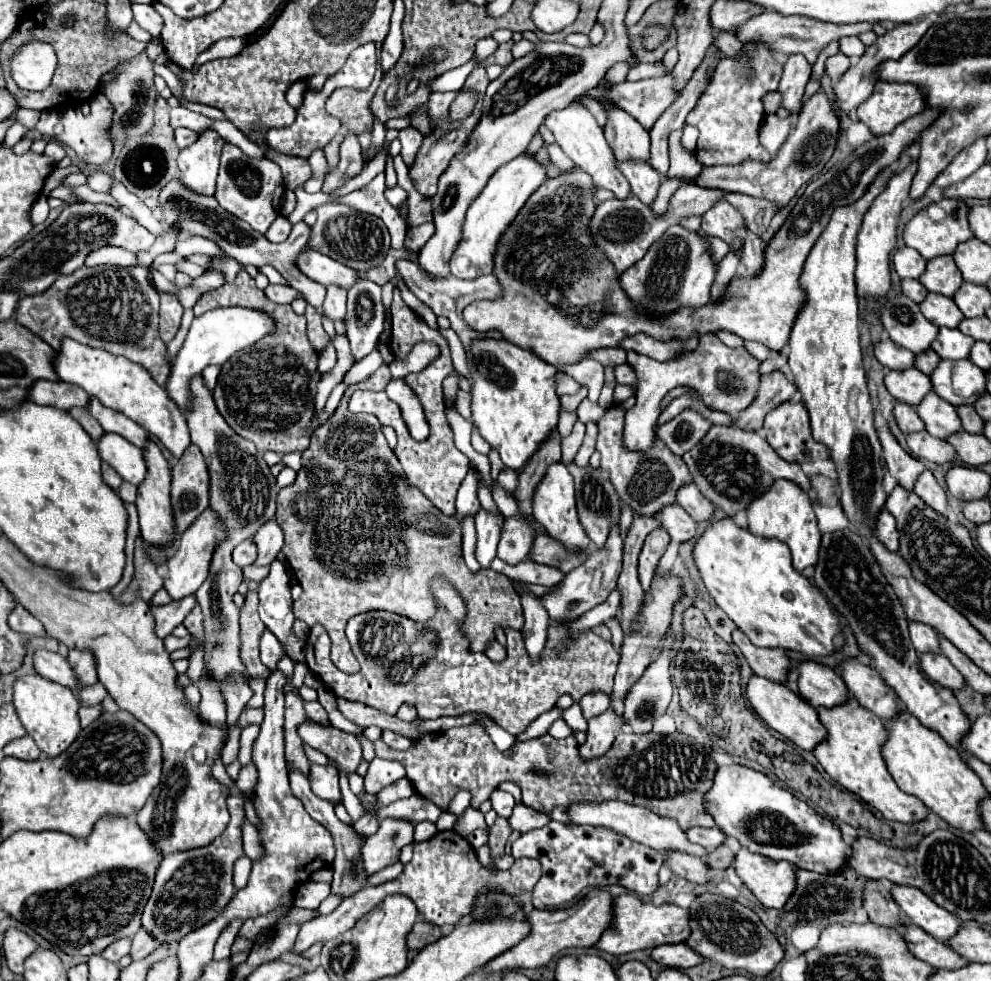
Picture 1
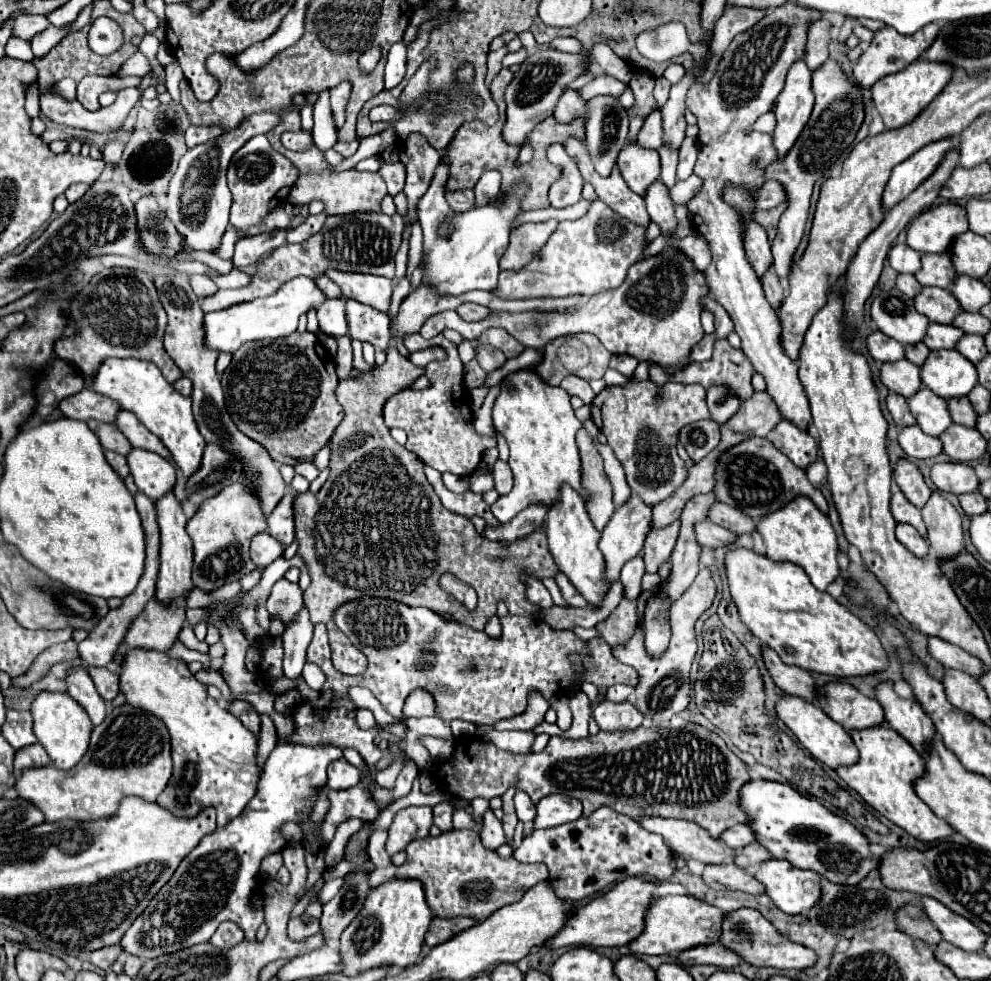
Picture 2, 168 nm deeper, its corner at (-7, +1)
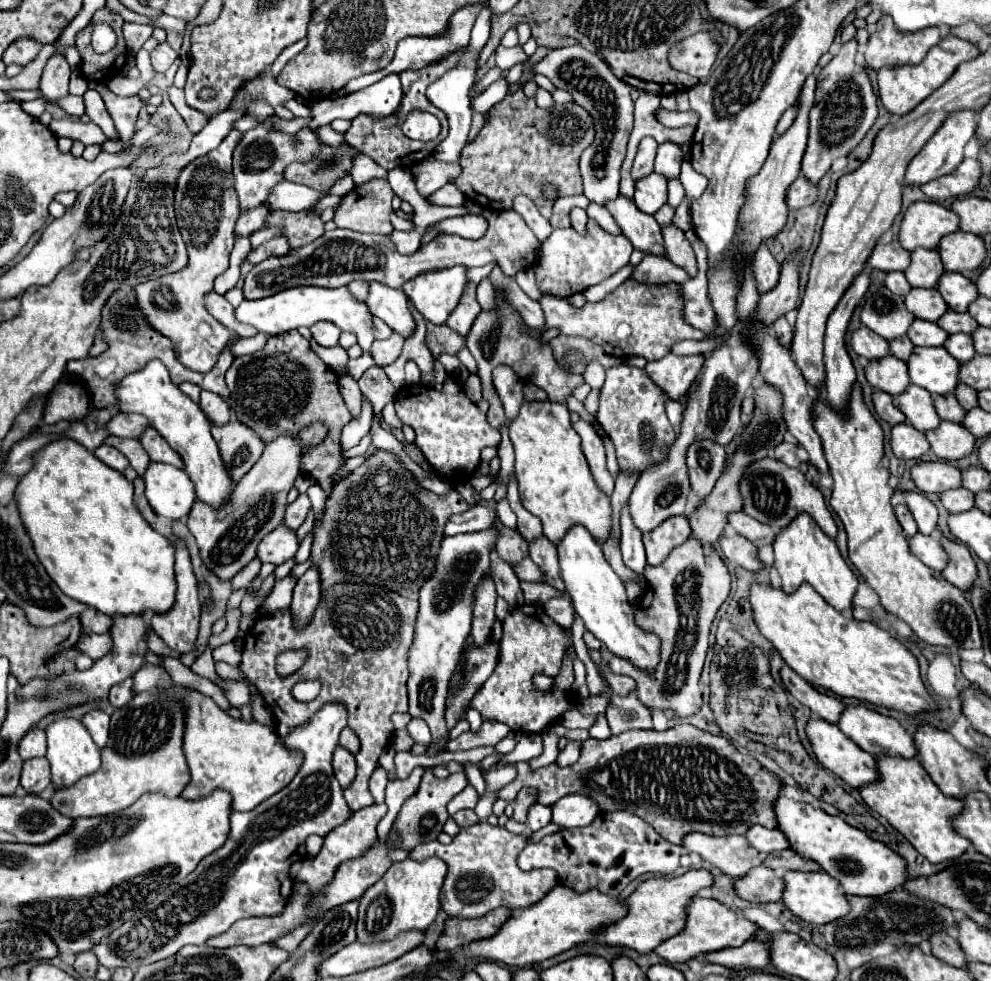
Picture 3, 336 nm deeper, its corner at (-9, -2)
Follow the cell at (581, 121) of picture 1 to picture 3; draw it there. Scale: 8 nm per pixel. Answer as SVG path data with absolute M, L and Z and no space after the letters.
M623 195L617 197L615 201L607 203L607 209L615 217L615 221L619 223L623 235L631 241L633 249L643 251L647 255L665 257L661 227L655 223L653 215L641 213L635 207L635 203L625 199Z

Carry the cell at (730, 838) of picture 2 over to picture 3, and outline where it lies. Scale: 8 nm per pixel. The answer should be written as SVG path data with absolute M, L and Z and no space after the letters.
M753 825L747 833L745 833L747 841L751 845L755 845L757 851L761 853L771 853L771 851L783 851L789 849L789 841L783 835L783 831L779 829L765 829L761 825Z

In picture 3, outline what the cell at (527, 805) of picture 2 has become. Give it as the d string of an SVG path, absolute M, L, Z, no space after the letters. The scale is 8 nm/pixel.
M533 805L529 809L529 817L527 817L527 825L531 831L539 831L541 827L545 827L547 823L551 823L551 807L545 805Z

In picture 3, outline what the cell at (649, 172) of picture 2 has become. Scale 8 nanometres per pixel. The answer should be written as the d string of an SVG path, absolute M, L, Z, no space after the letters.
M651 173L635 183L635 205L647 215L655 215L667 203L667 179Z

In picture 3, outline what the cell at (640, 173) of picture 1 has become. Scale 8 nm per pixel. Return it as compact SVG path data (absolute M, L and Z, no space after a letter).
M669 225L663 229L663 239L665 239L665 249L667 249L667 257L681 267L689 277L697 277L697 261L695 261L695 253L689 245L689 241L685 239L683 231L675 229L675 225Z

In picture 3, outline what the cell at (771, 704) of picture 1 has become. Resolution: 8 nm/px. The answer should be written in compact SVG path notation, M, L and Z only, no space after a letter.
M811 719L807 725L807 735L811 739L811 745L813 745L813 751L819 759L819 763L825 769L833 771L837 777L841 777L847 785L859 789L863 785L877 781L877 775L879 775L877 759L871 757L869 753L863 753L863 749L859 749L859 745L855 745L847 735L843 735L837 725L831 725L823 719Z

